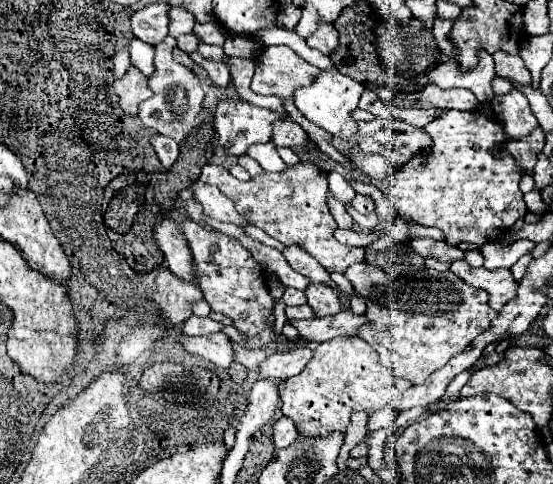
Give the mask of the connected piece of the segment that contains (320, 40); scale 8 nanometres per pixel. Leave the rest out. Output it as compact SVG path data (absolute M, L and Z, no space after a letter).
M318 21L316 31L306 39L306 43L308 43L310 47L322 51L324 55L330 55L330 53L336 49L336 45L338 45L338 33L336 33L334 25Z

